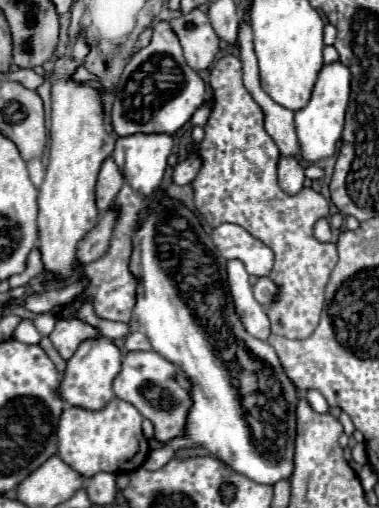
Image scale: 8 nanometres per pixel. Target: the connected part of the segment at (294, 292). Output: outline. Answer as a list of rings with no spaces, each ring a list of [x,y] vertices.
[[[228,54],[214,62],[210,86],[214,90],[214,108],[200,144],[204,164],[192,182],[196,210],[212,228],[224,222],[238,224],[274,250],[276,260],[270,280],[282,286],[282,294],[268,306],[272,334],[294,340],[308,338],[318,326],[324,288],[338,262],[336,246],[322,244],[312,234],[316,220],[328,216],[328,202],[312,188],[304,188],[296,196],[280,190],[276,182],[278,148],[264,130],[264,112],[242,84],[238,56]]]

